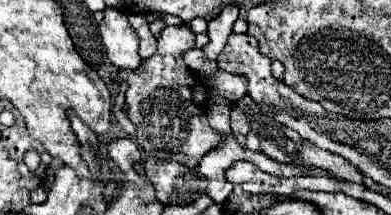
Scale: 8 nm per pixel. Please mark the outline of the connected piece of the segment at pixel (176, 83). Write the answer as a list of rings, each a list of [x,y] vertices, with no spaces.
[[[182,24],[182,26],[166,26],[158,38],[158,52],[156,56],[148,58],[142,62],[140,70],[120,70],[120,76],[128,82],[126,90],[126,106],[128,106],[128,118],[136,126],[136,144],[142,148],[146,156],[156,156],[156,158],[166,158],[166,160],[176,160],[182,162],[188,168],[196,168],[200,164],[200,158],[210,152],[218,142],[220,134],[208,124],[208,114],[206,114],[206,104],[198,104],[192,96],[194,88],[200,86],[200,76],[192,72],[182,56],[186,50],[194,48],[194,34],[192,30]]]

